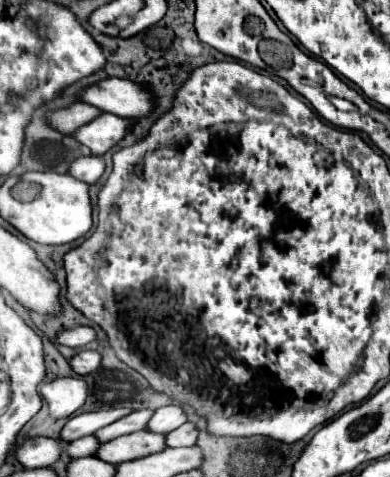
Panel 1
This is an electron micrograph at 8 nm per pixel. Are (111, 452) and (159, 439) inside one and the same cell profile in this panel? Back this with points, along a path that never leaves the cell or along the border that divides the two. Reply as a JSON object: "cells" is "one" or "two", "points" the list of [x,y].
{"cells":"one","points":[[124,445]]}

